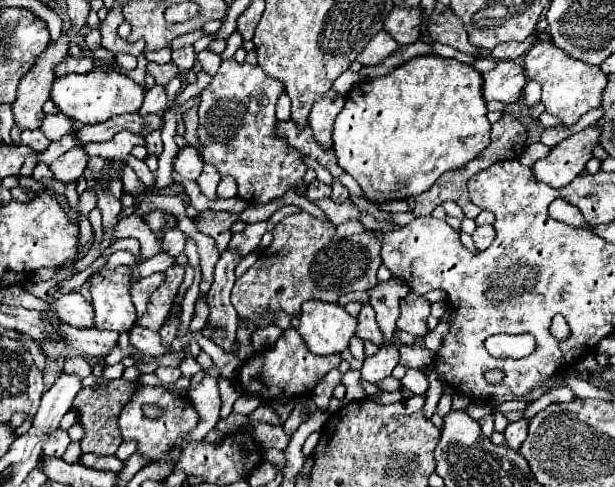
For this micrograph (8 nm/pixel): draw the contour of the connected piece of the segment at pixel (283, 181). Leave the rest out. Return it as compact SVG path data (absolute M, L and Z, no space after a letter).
M235 59L223 61L213 81L201 93L197 129L205 147L201 157L205 163L215 165L223 177L231 175L239 185L237 195L247 203L267 203L281 197L289 187L297 187L297 193L303 195L307 187L303 183L307 171L301 161L303 155L273 137L275 103L281 93L285 93L285 85L265 77L259 65L239 65Z

